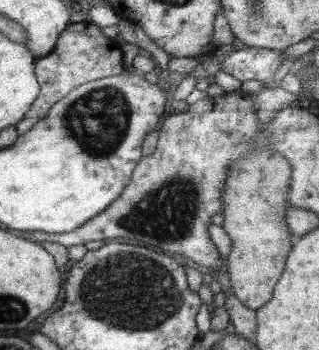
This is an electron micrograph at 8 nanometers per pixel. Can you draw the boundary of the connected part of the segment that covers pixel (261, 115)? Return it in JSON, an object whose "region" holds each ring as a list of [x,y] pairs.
{"region":[[[264,87],[251,97],[257,103],[257,118],[261,125],[267,125],[271,119],[283,108],[287,103],[299,100],[297,93],[286,91],[282,88]]]}

